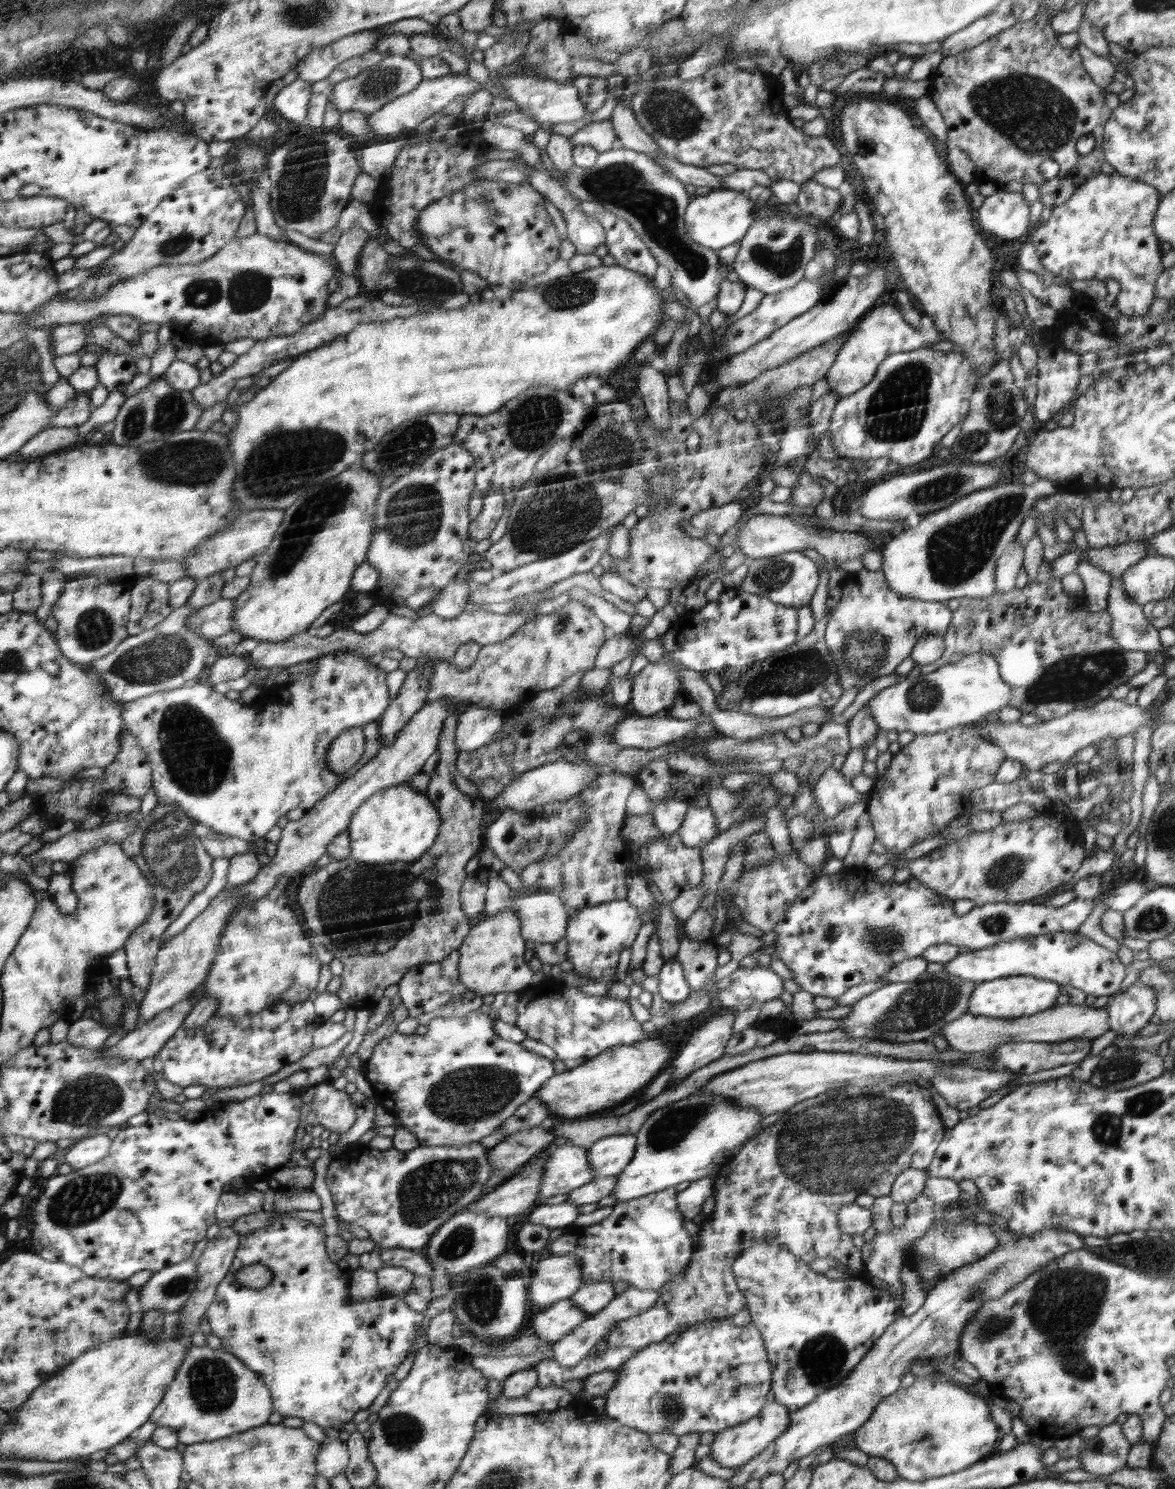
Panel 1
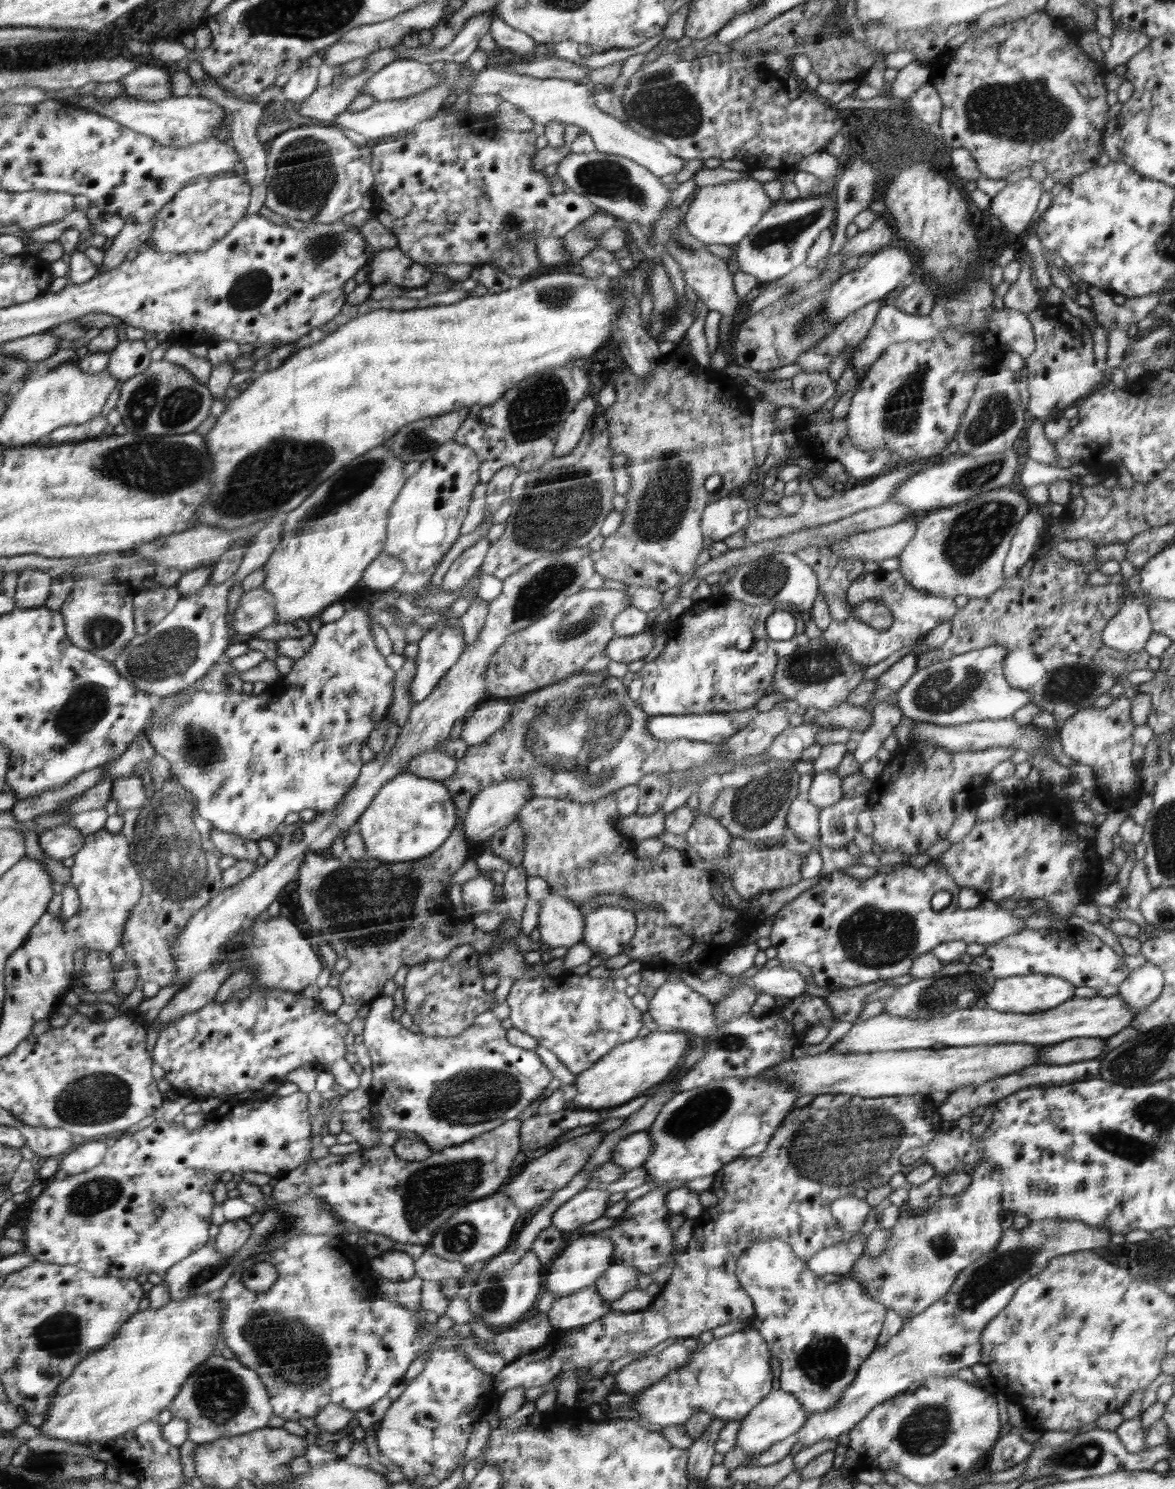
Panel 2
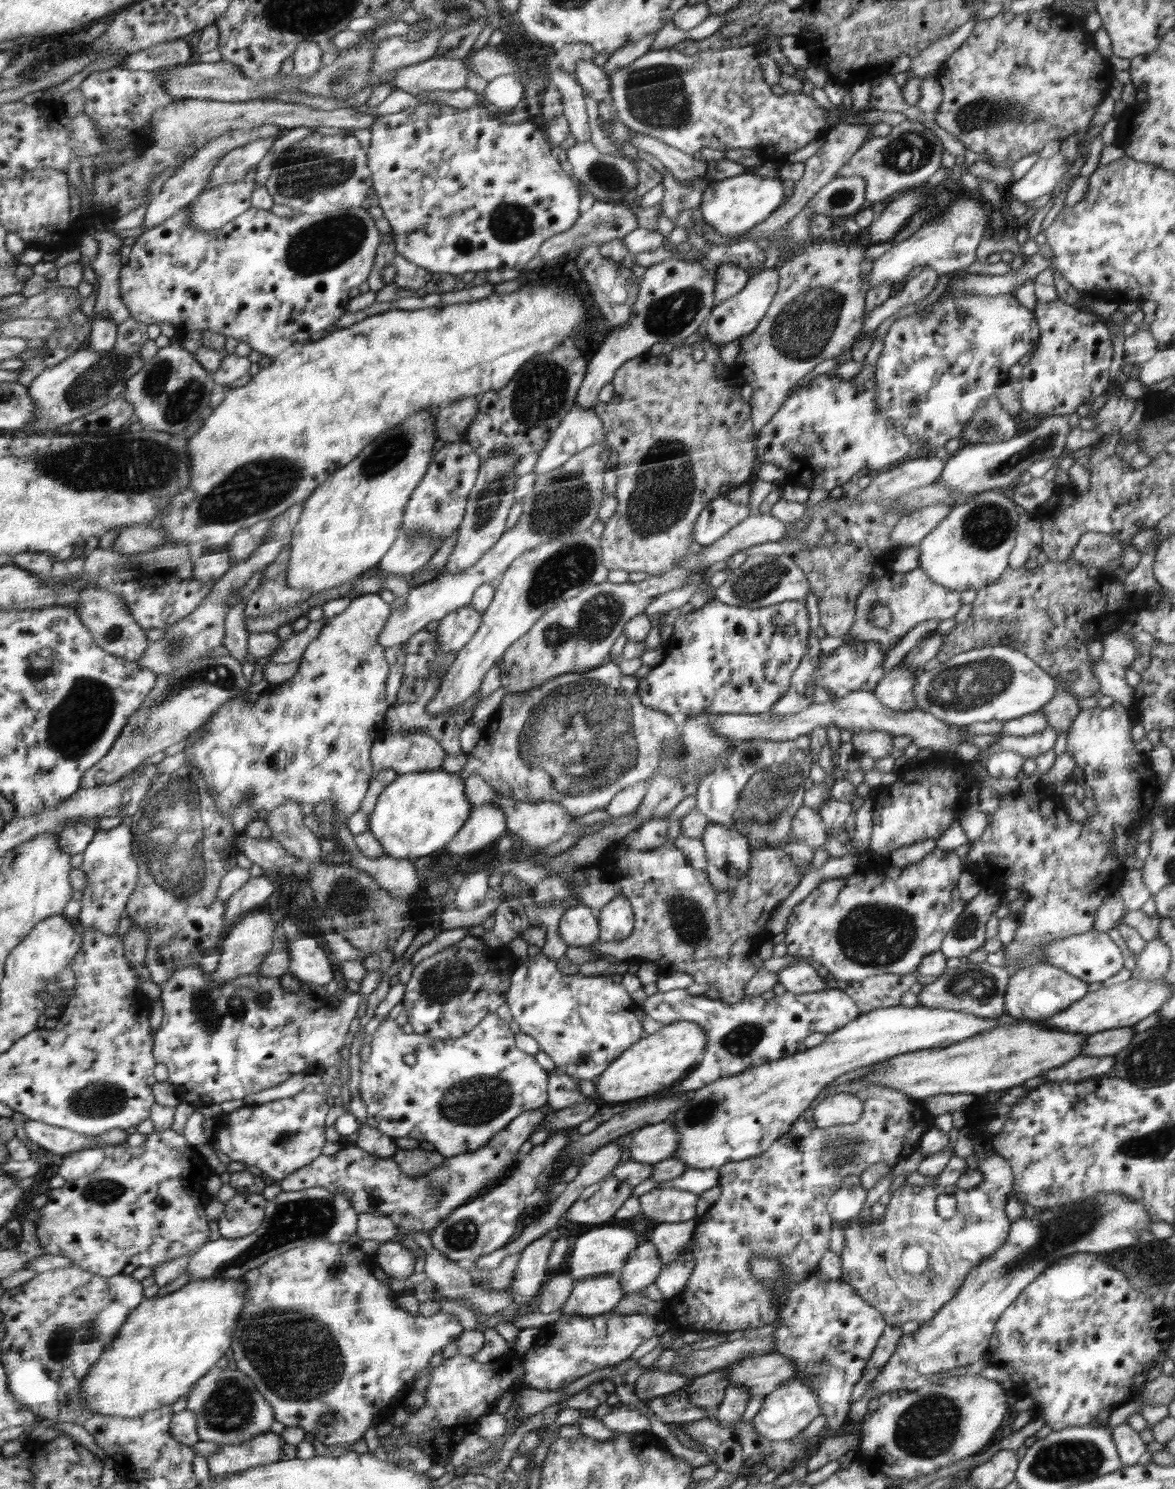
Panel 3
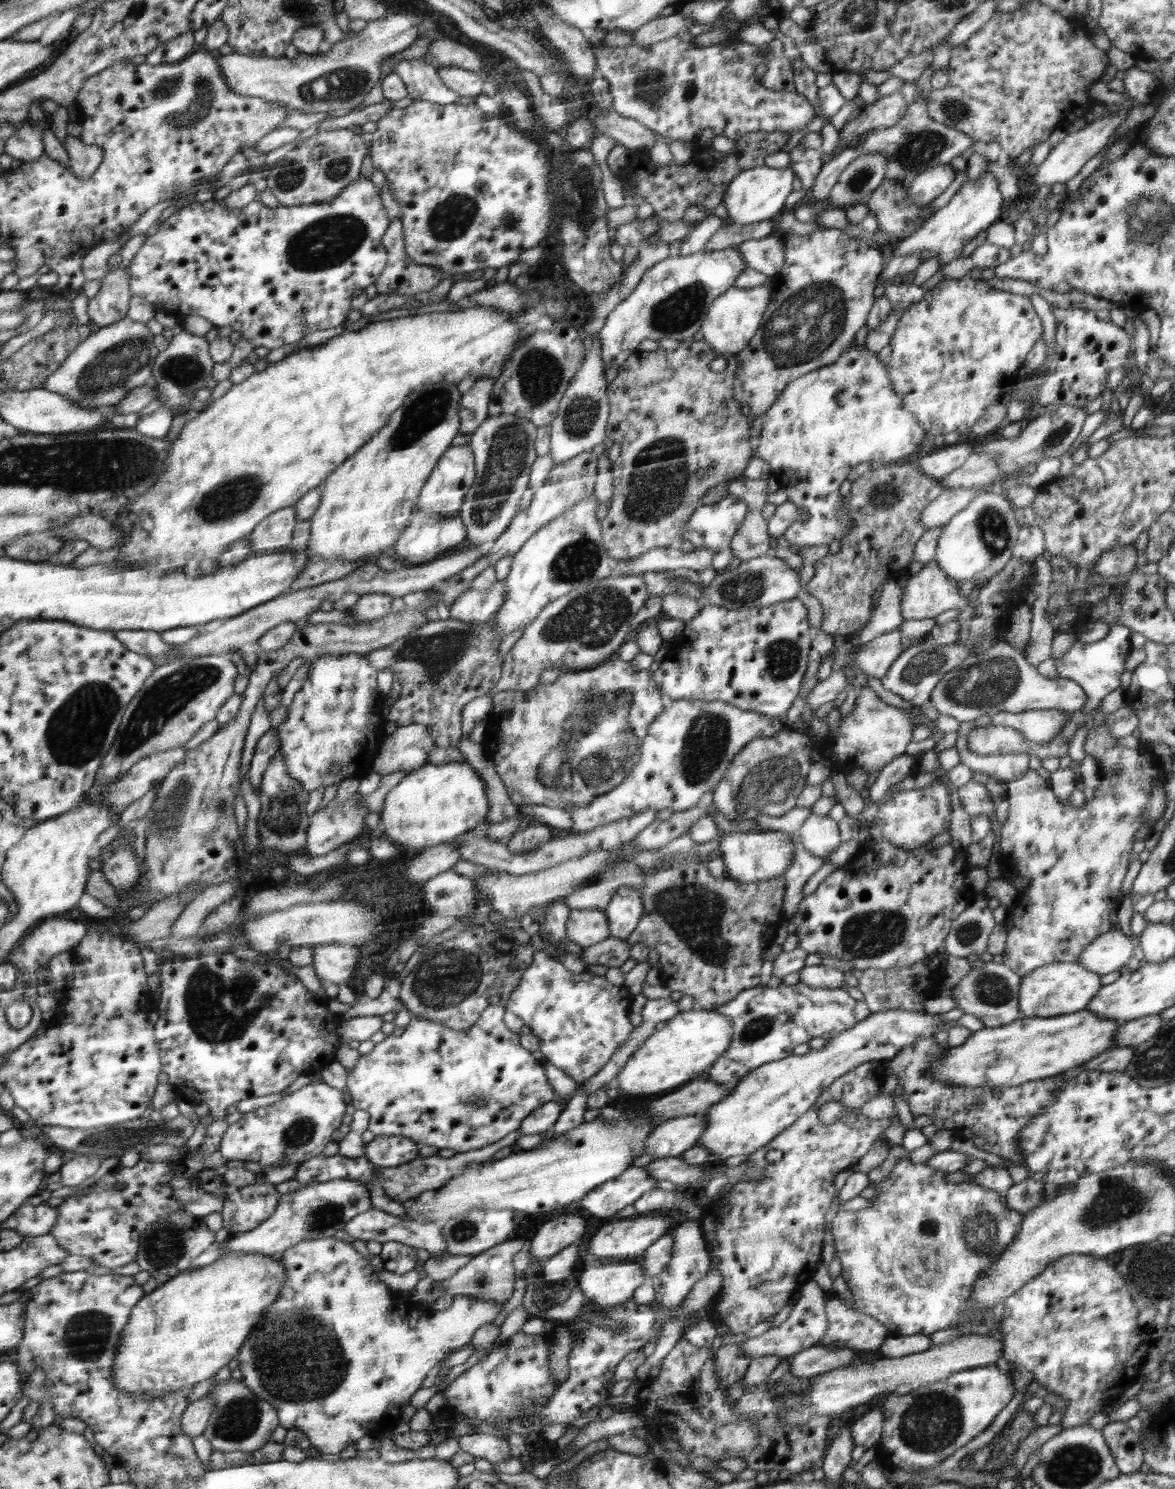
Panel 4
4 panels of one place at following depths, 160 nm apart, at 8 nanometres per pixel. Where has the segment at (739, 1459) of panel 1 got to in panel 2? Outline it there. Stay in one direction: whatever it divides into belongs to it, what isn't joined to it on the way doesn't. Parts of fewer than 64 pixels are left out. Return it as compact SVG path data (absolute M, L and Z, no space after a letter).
M770 1391L769 1395L742 1420L735 1446L742 1447L742 1451L748 1455L767 1451L775 1443L798 1433L801 1426L808 1420L808 1416L810 1416L810 1412L804 1411L802 1405L798 1403L798 1399L790 1392Z

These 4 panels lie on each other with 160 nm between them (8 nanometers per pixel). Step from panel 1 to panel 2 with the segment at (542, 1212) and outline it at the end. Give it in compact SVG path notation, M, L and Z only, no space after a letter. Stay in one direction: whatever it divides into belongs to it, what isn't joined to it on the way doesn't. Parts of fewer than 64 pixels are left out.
M606 1187L584 1189L560 1205L551 1218L551 1224L561 1231L574 1230L583 1224L594 1222L604 1216L611 1194Z

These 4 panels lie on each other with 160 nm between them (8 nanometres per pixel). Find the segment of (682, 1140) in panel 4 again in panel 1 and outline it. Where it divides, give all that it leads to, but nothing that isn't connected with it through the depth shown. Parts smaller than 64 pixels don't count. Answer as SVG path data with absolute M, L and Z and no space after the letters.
M618 1134L596 1141L588 1149L590 1169L598 1177L616 1177L634 1156L635 1134Z

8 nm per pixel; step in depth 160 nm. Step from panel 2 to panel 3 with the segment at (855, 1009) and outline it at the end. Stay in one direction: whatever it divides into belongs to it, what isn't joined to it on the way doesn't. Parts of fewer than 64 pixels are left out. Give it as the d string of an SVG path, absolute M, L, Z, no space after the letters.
M918 972L906 975L882 974L850 982L843 990L856 1004L859 1016L877 1008L888 1008L899 1004L900 997L910 990Z

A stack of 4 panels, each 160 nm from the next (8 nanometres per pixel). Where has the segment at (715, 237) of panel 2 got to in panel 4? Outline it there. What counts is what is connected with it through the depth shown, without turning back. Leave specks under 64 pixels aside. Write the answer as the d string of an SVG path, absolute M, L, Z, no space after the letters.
M765 164L736 175L730 181L721 200L728 210L729 221L746 225L776 219L777 214L786 204L786 196L793 191L792 181L794 177L795 172L790 167L770 168Z

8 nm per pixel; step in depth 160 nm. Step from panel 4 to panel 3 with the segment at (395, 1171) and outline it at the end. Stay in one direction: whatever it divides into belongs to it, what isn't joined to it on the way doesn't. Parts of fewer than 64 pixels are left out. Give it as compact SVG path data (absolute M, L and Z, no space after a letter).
M398 1147L393 1154L393 1159L397 1162L398 1168L410 1178L424 1176L430 1170L436 1170L447 1159L442 1153L436 1150L425 1151L423 1148L405 1149Z

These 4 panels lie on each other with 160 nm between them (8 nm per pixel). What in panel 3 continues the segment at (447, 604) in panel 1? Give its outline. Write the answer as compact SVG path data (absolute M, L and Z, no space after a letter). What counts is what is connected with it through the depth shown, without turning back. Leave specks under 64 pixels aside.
M508 451L496 453L496 455L492 453L492 457L478 468L475 486L468 496L464 520L456 530L459 536L458 541L452 555L448 558L445 573L456 574L476 564L506 531L506 518L515 502L515 486L519 480L514 477L513 470L518 460L520 460L518 455L508 453Z

